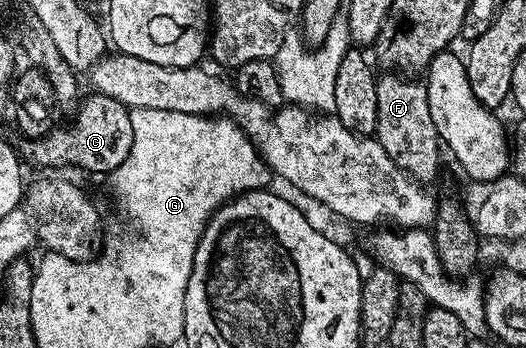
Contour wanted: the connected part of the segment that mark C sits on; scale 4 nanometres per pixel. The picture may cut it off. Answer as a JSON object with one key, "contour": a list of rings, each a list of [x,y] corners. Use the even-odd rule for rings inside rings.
{"contour":[[[91,93],[91,98],[83,97],[78,103],[74,127],[71,130],[55,128],[45,138],[36,138],[29,143],[30,158],[38,166],[79,166],[90,174],[109,176],[114,173],[124,160],[128,160],[128,152],[132,152],[132,120],[130,110],[111,98],[103,98],[101,94]]]}

